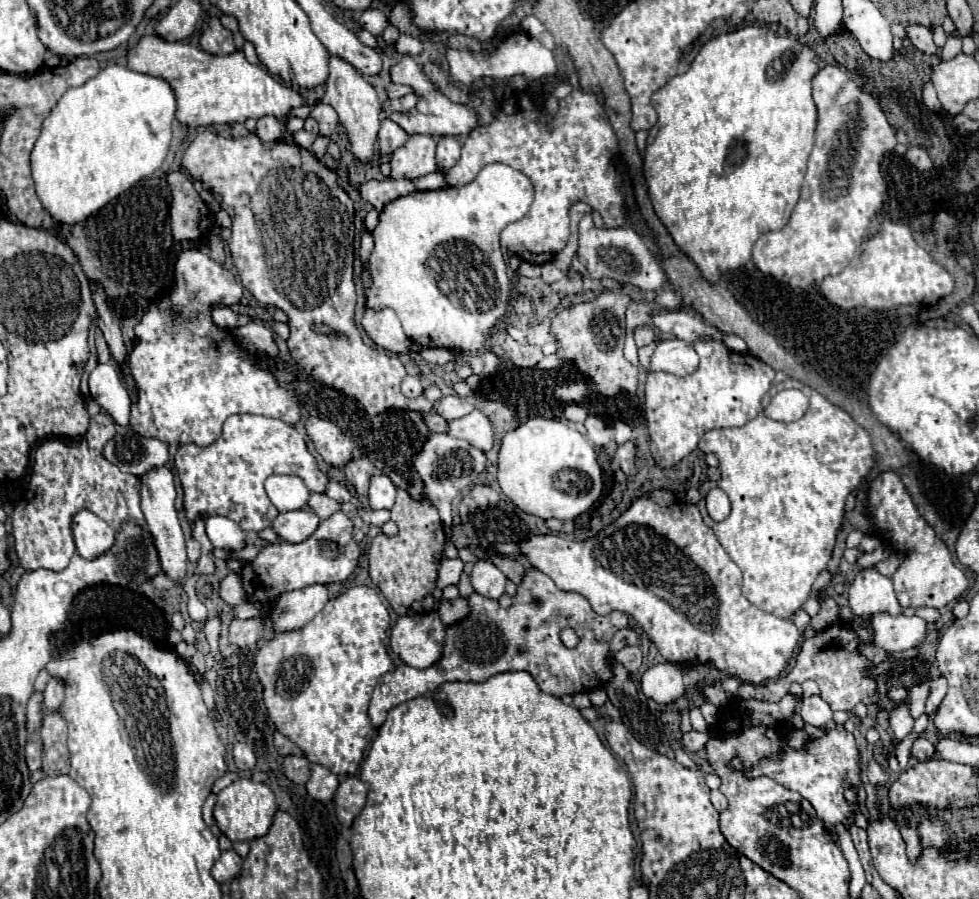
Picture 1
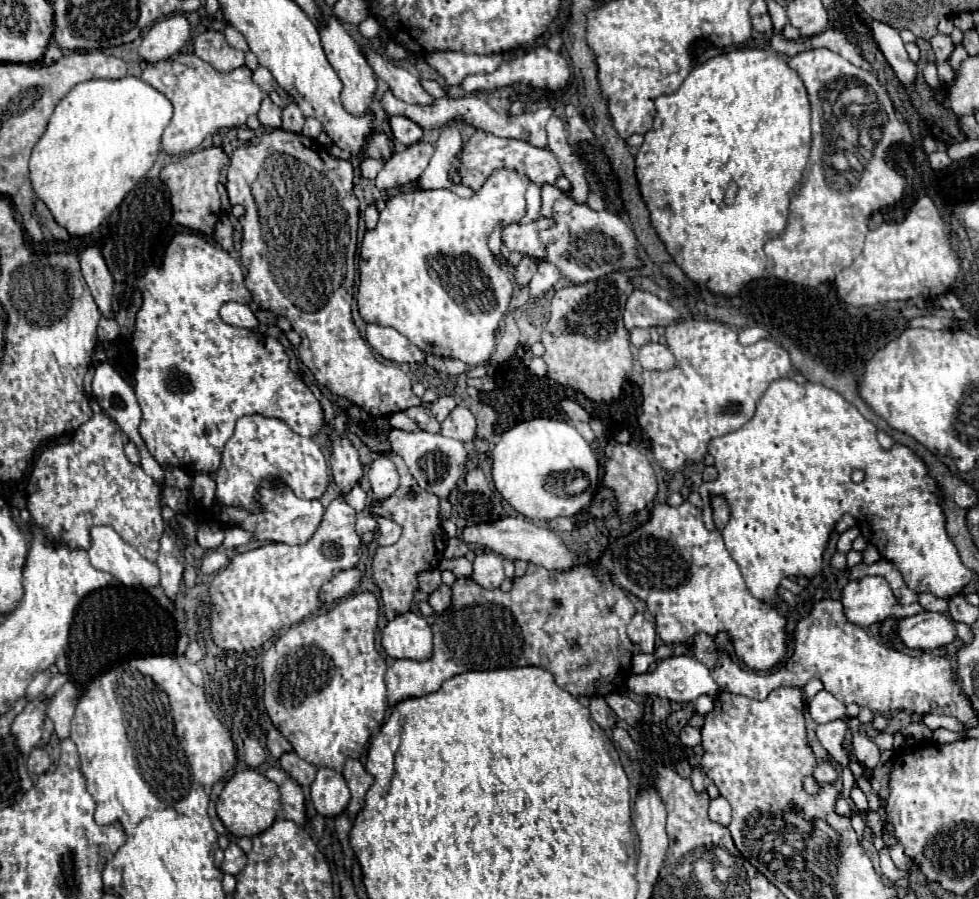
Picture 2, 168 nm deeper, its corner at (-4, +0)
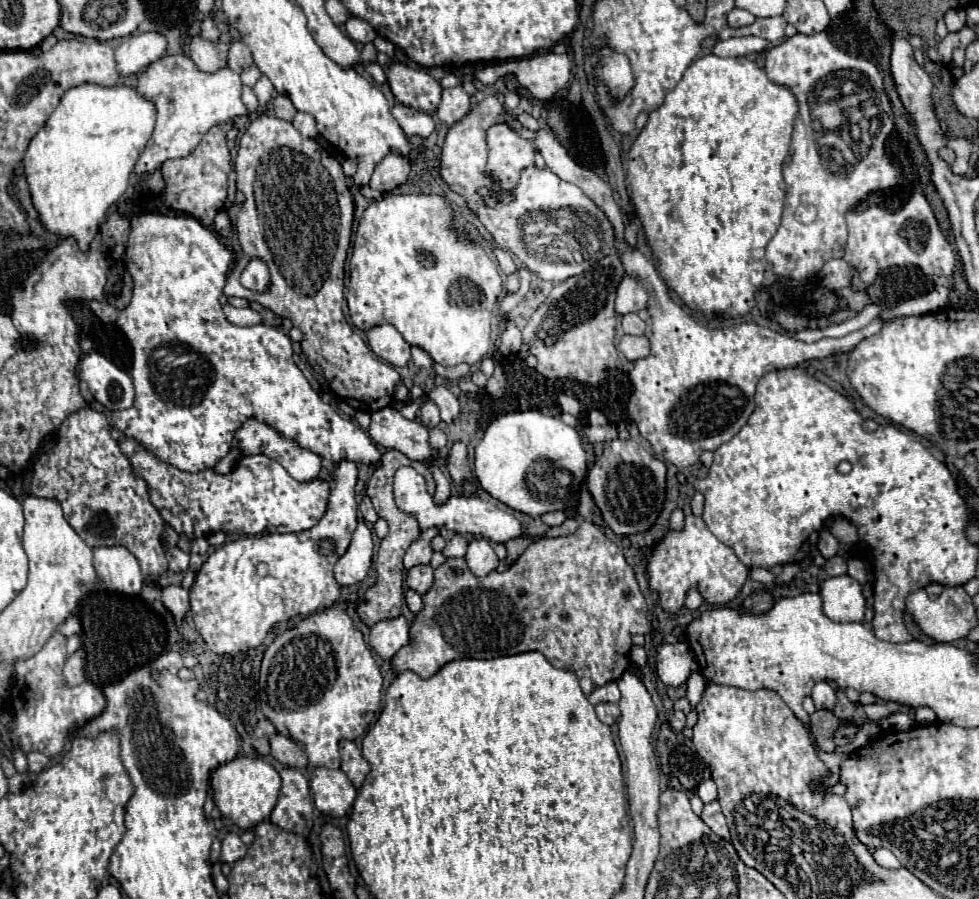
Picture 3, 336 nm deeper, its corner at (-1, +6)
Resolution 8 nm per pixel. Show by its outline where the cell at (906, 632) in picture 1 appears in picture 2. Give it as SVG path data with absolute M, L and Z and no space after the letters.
M917 613L897 625L901 641L909 649L937 649L955 639L955 627L949 613Z

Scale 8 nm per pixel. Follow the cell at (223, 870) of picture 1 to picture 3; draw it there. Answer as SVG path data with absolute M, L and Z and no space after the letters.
M228 833L222 839L222 855L220 855L220 861L232 865L232 863L236 863L238 859L242 859L246 855L246 849L248 847L242 843L242 839L236 833Z

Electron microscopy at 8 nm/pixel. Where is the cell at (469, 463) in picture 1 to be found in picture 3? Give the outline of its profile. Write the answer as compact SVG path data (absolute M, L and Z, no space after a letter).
M394 407L374 411L368 433L376 445L386 449L398 449L414 461L426 463L430 457L438 457L438 453L432 451L428 445L426 427L418 421L404 419Z

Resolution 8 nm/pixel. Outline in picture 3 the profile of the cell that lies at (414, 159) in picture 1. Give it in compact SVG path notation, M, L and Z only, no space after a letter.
M386 155L374 169L372 173L372 179L370 179L370 187L380 191L380 193L390 193L392 189L400 187L402 183L406 183L408 175L412 171L412 165L410 161L406 161L404 157L400 155Z

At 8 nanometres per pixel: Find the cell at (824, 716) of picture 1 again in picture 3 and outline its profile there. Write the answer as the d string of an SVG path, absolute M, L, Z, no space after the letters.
M820 681L812 689L812 699L816 703L816 709L828 709L832 711L836 705L836 693L834 687L828 681Z

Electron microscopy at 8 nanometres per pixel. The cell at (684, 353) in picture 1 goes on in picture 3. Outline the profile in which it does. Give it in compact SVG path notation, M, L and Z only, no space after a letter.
M622 335L618 349L624 353L626 359L636 361L642 359L650 353L650 341L646 337L632 337L632 335Z

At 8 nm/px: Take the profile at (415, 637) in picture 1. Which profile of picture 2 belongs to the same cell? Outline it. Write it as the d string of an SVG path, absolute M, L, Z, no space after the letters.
M409 611L387 623L381 645L393 659L427 661L433 653L433 631L423 615Z

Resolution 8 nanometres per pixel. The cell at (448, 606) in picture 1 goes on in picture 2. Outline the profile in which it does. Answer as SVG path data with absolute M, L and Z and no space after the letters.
M441 585L435 593L431 593L429 597L429 605L433 607L433 611L437 615L445 613L445 609L449 609L449 601L451 601L451 589L447 585Z

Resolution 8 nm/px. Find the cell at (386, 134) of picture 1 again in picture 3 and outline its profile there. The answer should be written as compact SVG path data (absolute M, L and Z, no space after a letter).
M396 103L392 107L392 115L394 119L400 123L400 127L404 129L406 135L418 135L418 137L428 137L434 131L434 119L428 113L416 111L412 107L406 107L402 103Z

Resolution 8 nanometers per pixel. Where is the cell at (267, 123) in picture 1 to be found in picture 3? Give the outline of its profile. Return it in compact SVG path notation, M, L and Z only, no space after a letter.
M262 75L262 77L258 79L258 83L254 85L254 93L256 93L260 105L266 105L266 103L274 97L274 85L270 83L270 79L268 79L266 75Z

